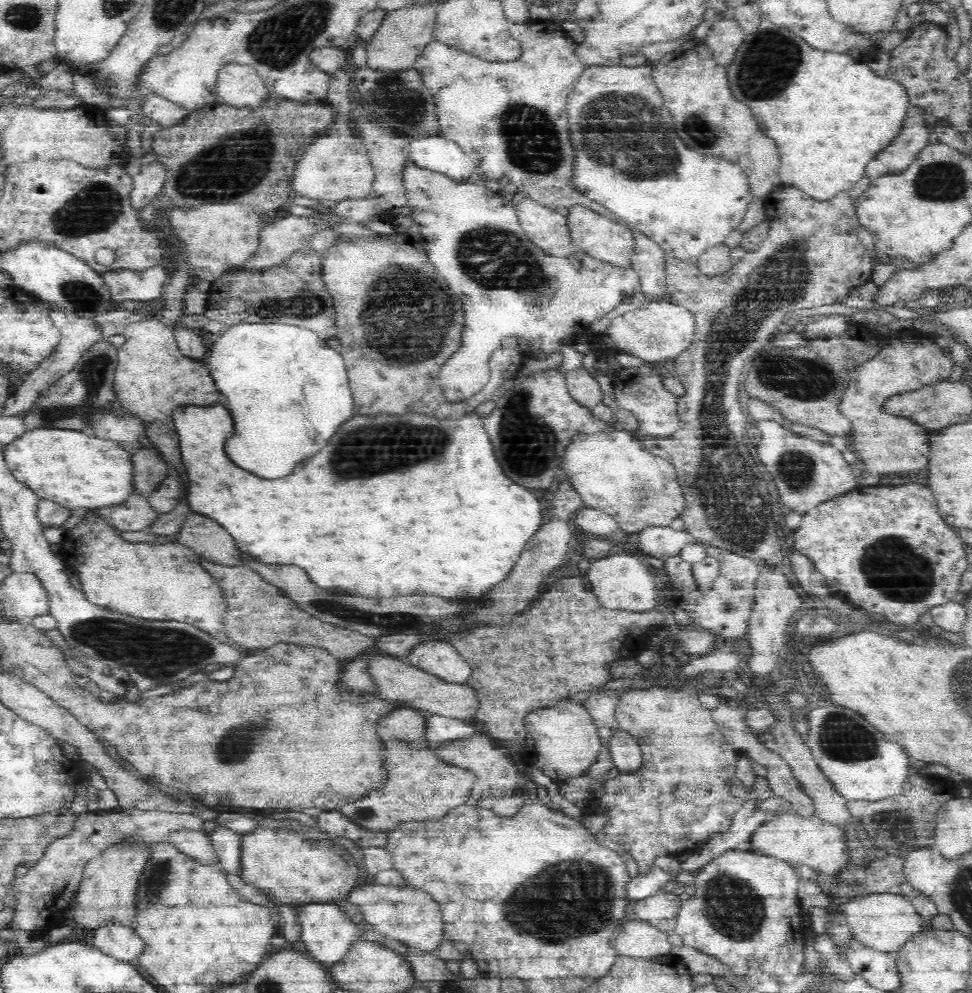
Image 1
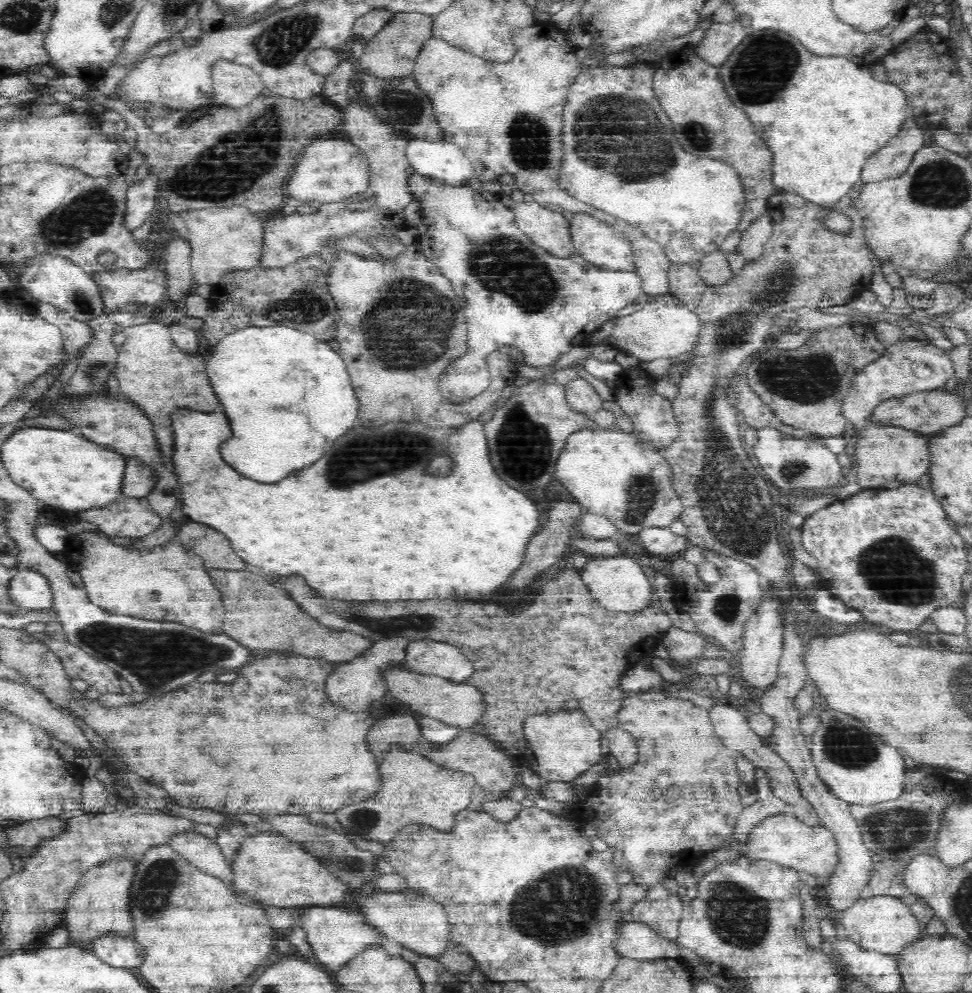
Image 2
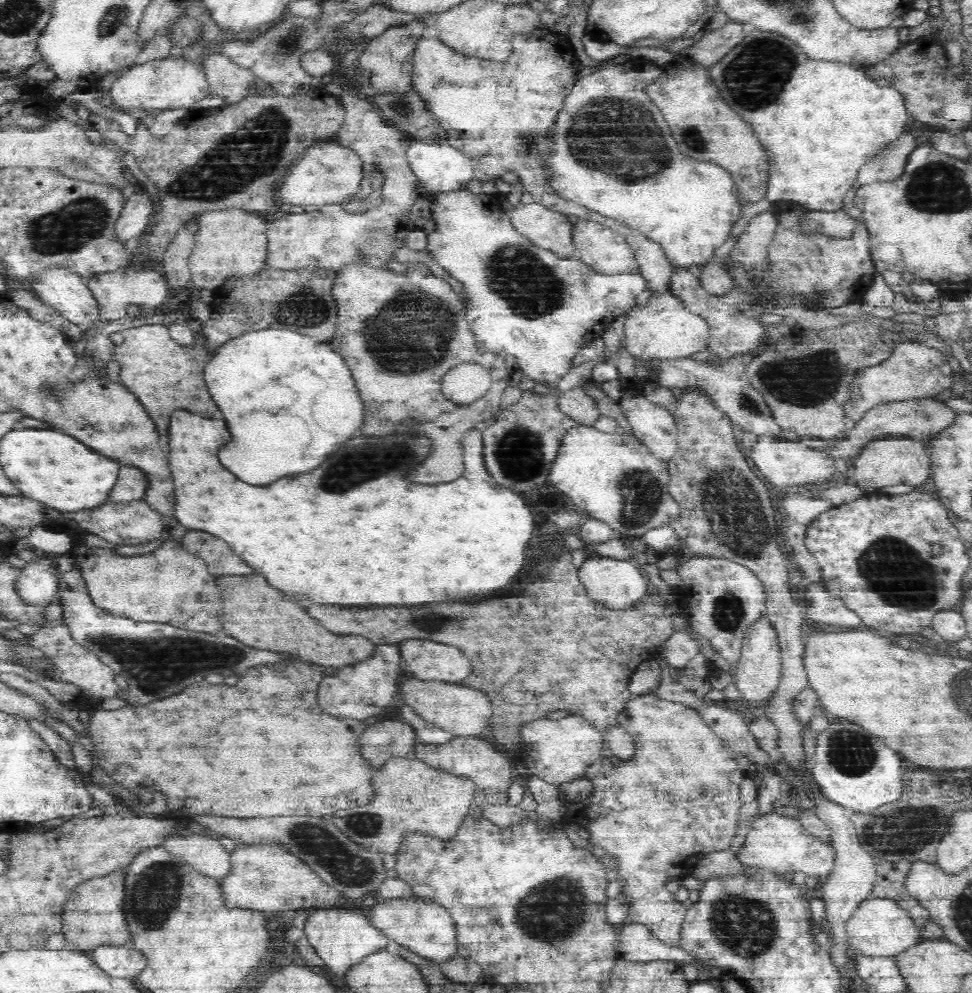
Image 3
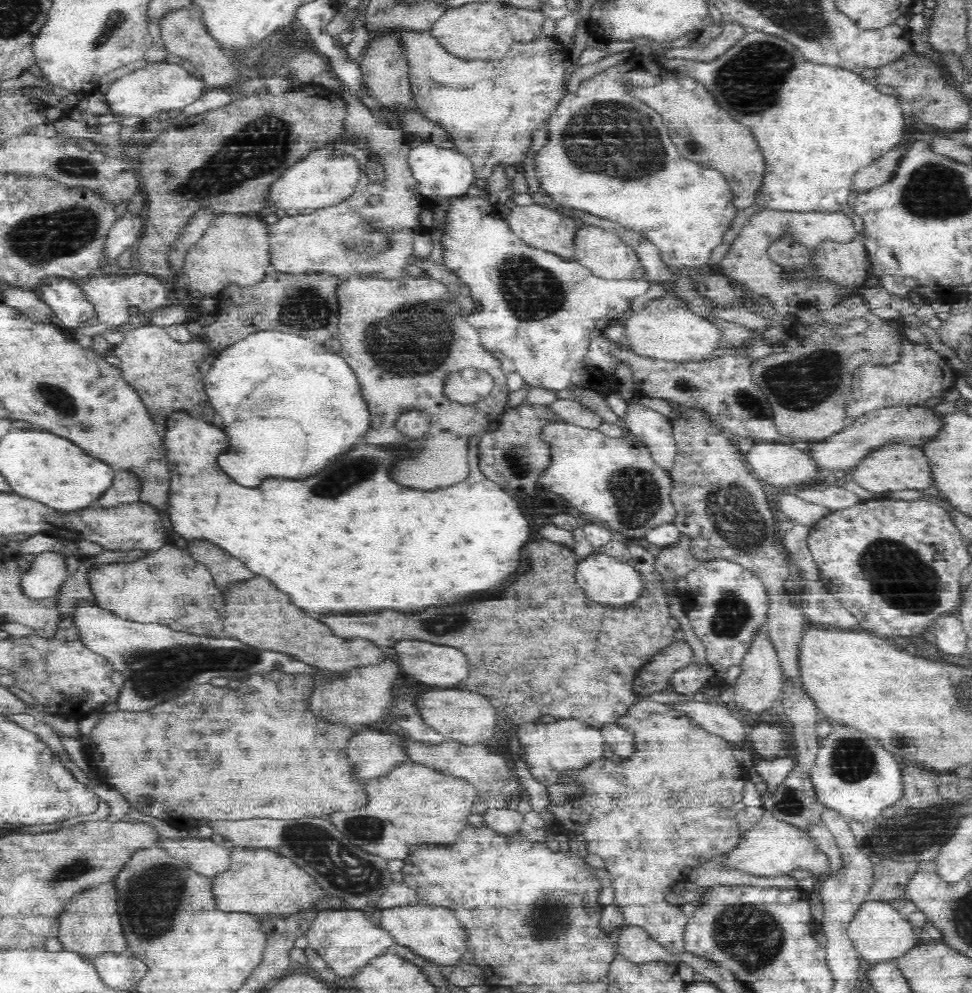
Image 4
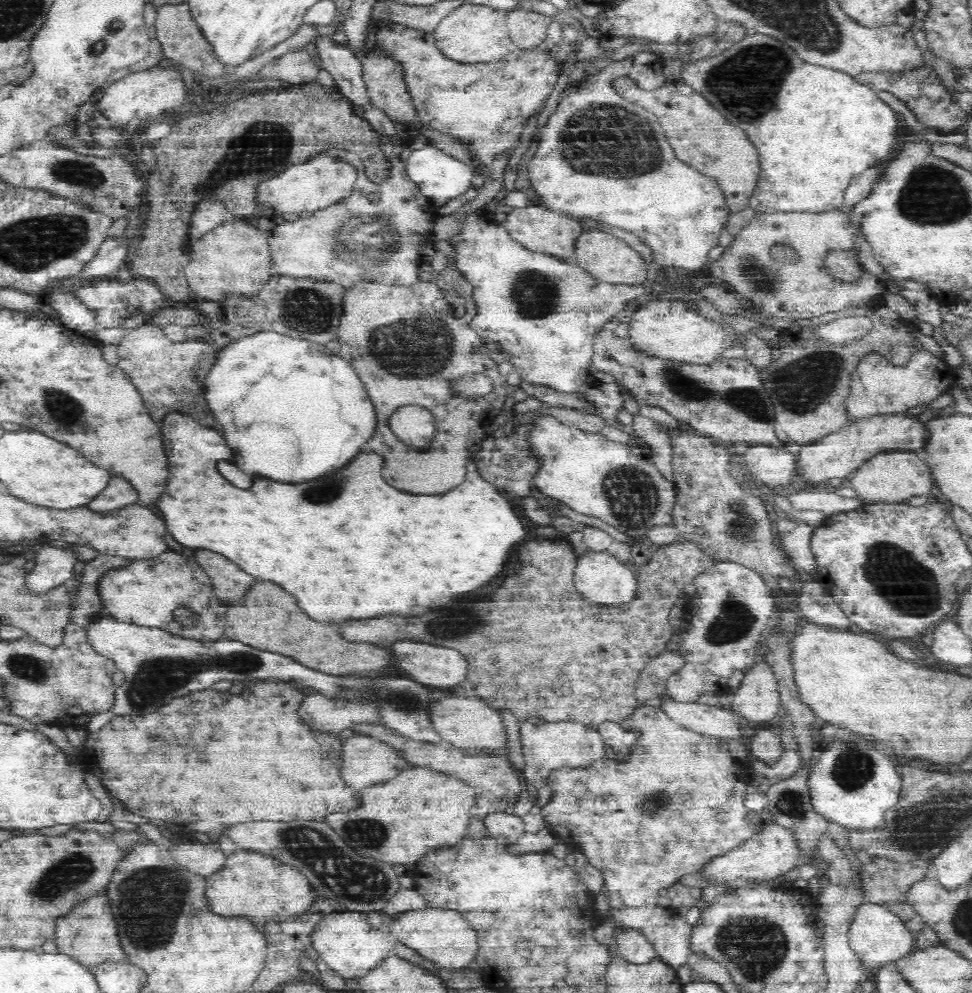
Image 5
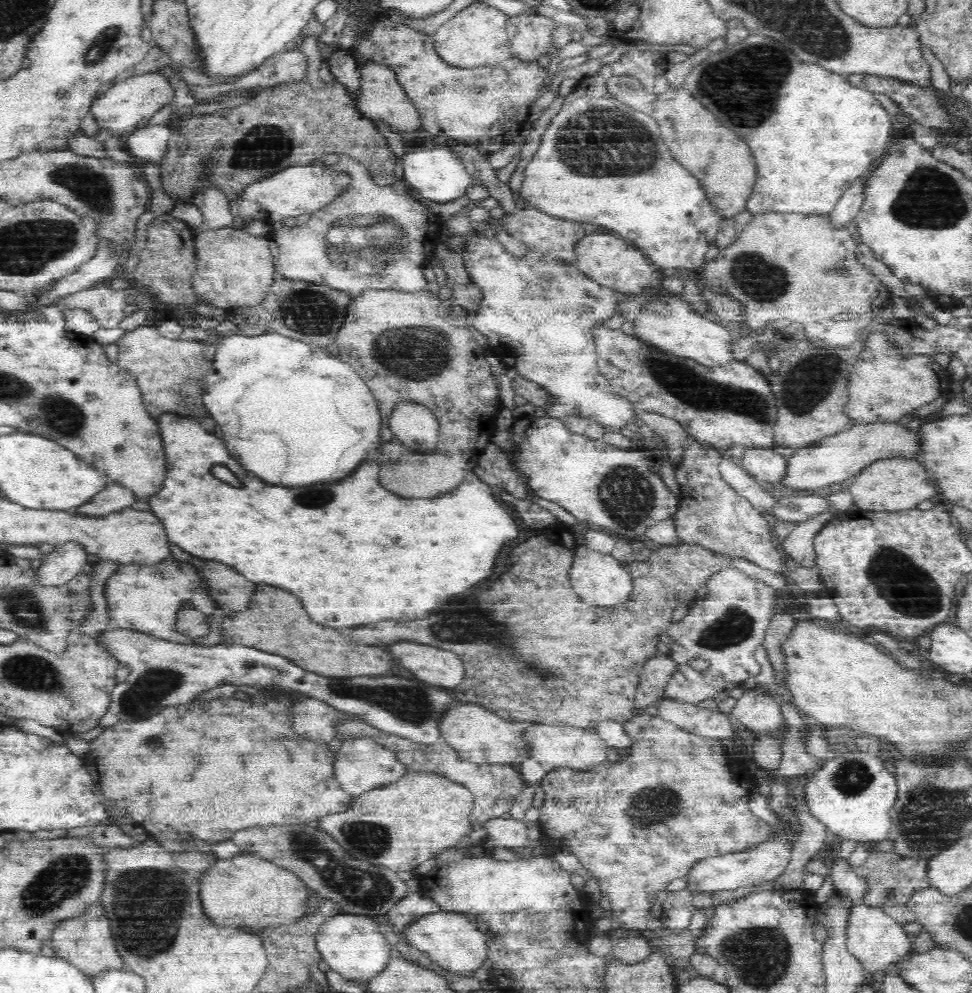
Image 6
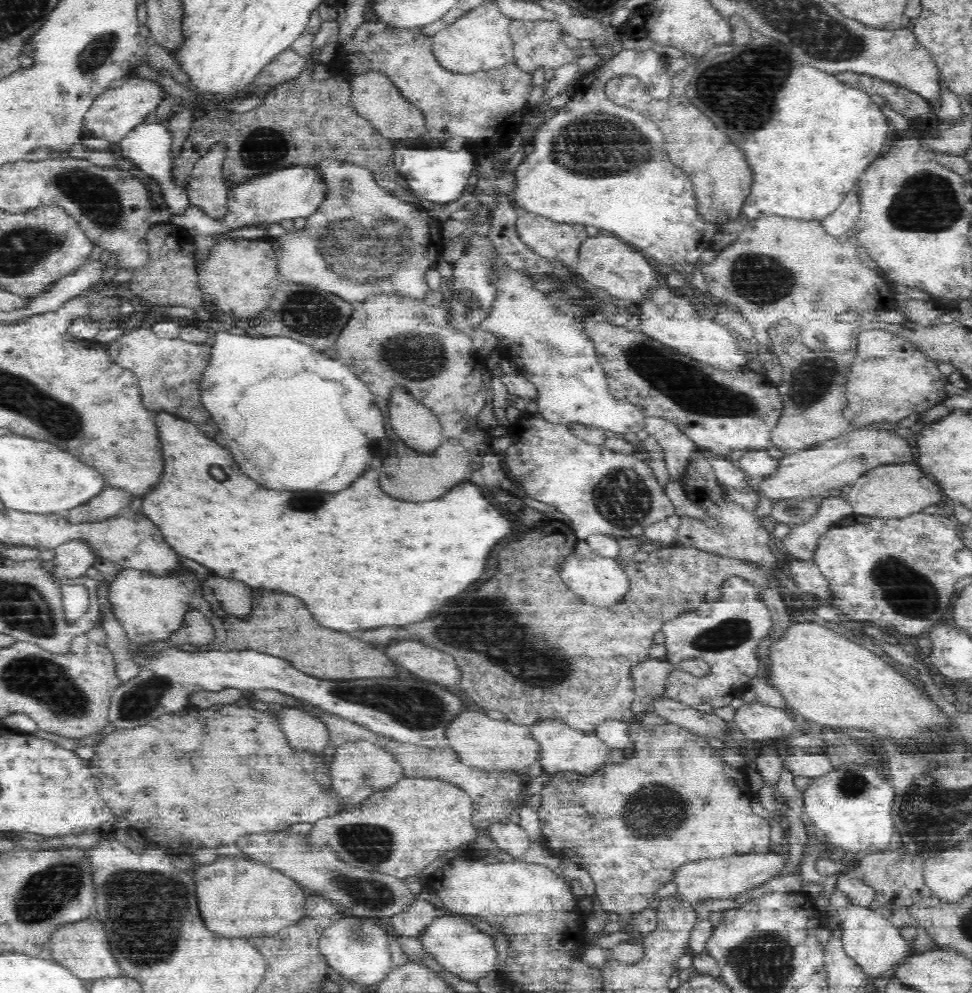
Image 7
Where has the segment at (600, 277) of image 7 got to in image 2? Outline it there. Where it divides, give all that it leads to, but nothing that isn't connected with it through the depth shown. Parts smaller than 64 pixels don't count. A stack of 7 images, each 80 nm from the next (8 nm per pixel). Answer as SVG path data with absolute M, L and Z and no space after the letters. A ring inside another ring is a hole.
M573 212L569 231L577 252L596 266L612 270L633 270L633 250L630 240L595 216Z

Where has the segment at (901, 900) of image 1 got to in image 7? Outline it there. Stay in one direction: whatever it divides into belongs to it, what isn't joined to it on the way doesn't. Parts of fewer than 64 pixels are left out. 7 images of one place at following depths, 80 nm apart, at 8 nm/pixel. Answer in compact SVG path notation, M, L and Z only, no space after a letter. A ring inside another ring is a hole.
M838 889L830 895L830 908L836 913L836 918L842 926L842 943L848 956L863 968L868 977L878 977L893 966L903 963L913 952L909 947L912 943L904 939L902 930L886 916L869 906L850 904L848 897Z

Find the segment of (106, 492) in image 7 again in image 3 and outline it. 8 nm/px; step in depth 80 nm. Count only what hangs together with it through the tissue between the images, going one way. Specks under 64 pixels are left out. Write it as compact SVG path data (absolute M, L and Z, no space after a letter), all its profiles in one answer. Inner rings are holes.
M124 464L121 468L120 478L116 488L111 492L110 500L138 500L143 498L148 488L150 479L139 466Z

